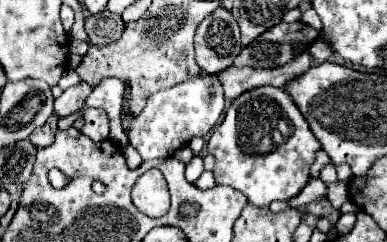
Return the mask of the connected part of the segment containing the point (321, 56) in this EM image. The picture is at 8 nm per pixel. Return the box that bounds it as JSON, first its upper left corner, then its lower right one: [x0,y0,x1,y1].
[308,44,332,64]

